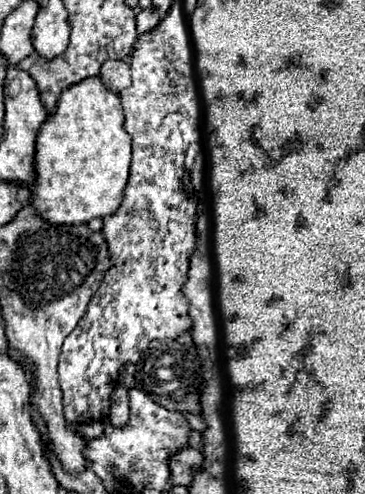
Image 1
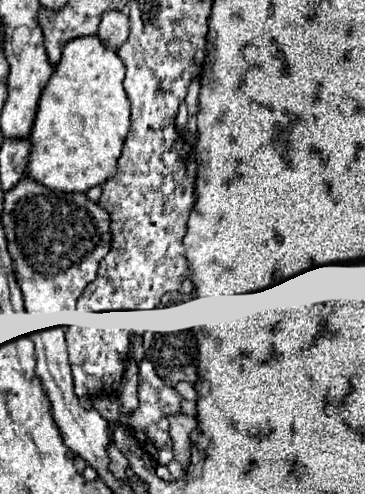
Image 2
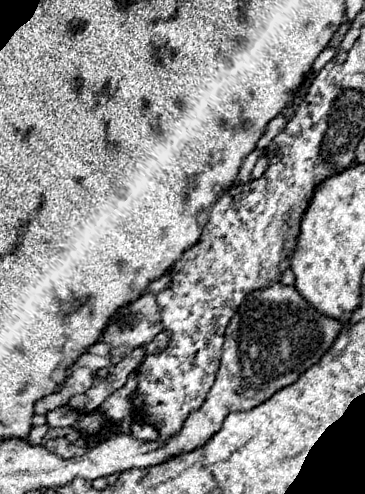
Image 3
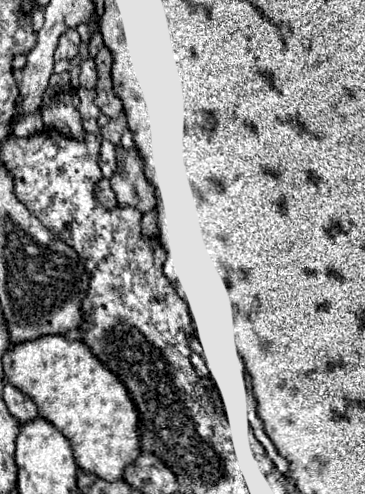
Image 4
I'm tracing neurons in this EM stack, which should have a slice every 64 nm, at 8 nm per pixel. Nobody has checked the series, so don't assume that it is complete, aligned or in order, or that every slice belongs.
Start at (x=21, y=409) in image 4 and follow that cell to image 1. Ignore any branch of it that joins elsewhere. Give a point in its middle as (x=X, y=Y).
(x=11, y=197)

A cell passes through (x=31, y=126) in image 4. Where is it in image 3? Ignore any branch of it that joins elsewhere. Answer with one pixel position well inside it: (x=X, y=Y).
(x=142, y=431)

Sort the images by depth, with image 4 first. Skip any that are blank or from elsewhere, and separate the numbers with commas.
4, 3, 2, 1

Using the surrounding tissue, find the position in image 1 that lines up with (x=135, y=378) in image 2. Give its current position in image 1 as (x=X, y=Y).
(x=125, y=404)

